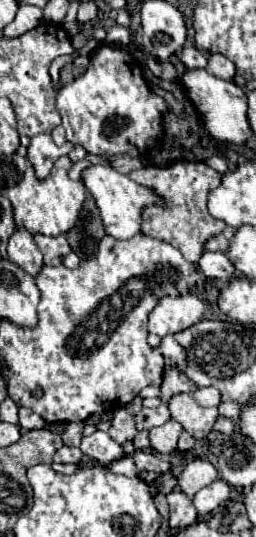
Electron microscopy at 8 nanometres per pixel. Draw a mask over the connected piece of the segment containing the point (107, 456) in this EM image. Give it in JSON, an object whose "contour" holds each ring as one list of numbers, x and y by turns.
{"contour":[[94,431,90,437,82,437,80,451,100,465,108,465,122,457,122,447,112,441,112,437,104,431]]}

